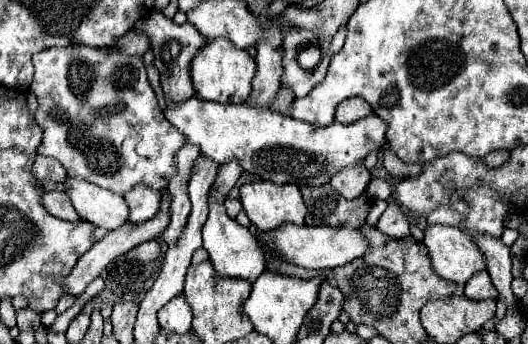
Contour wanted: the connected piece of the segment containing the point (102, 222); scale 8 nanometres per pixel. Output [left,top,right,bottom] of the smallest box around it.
[66,179,128,229]

